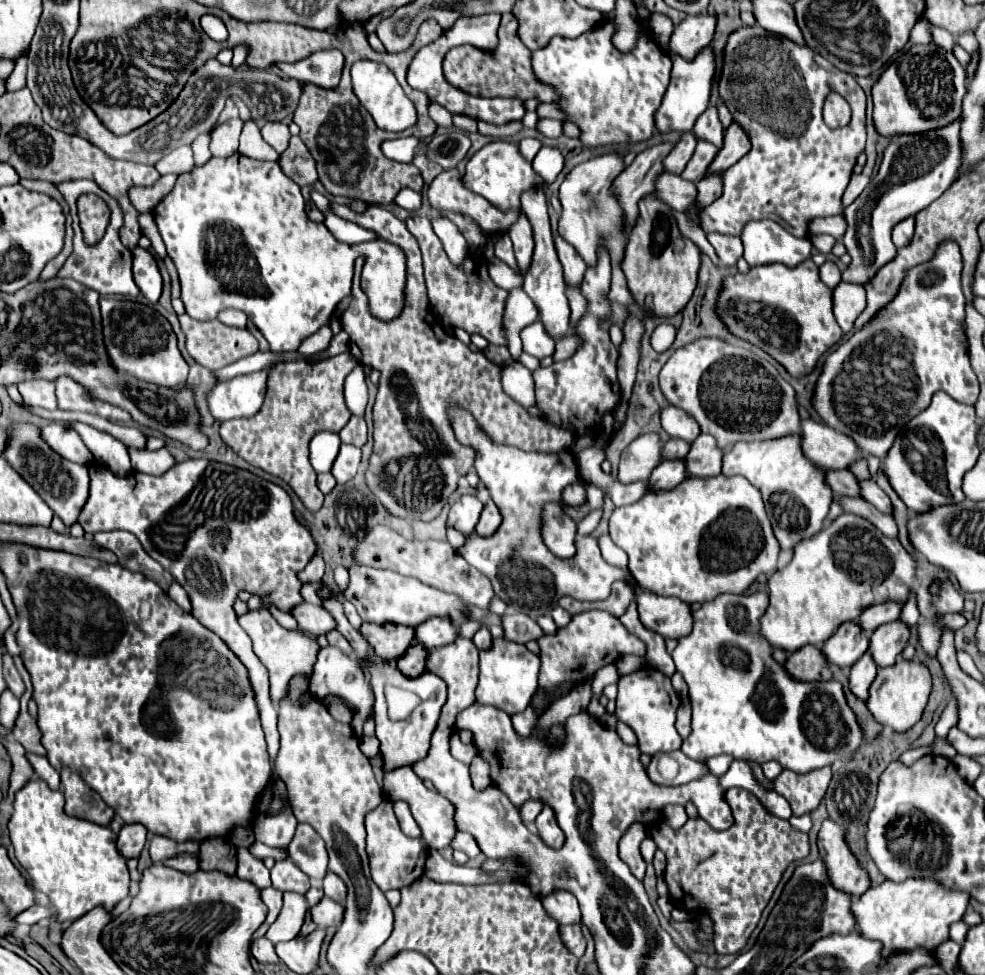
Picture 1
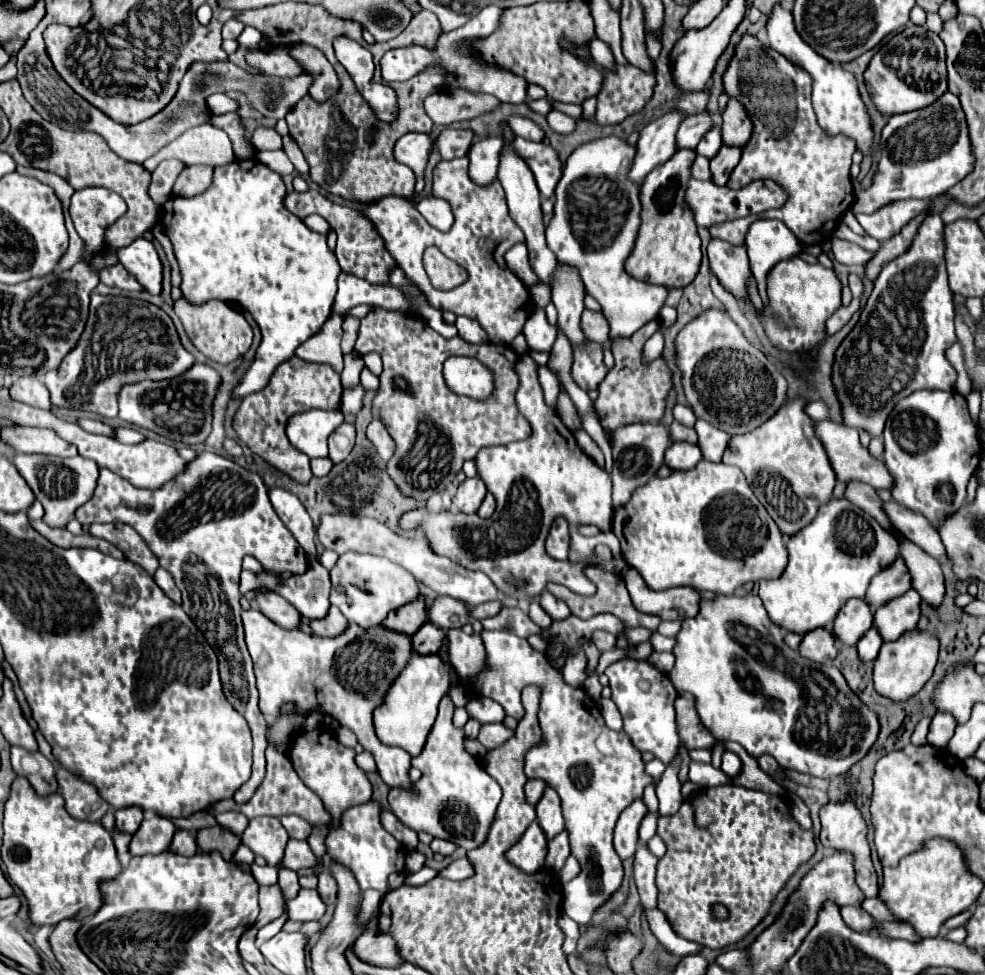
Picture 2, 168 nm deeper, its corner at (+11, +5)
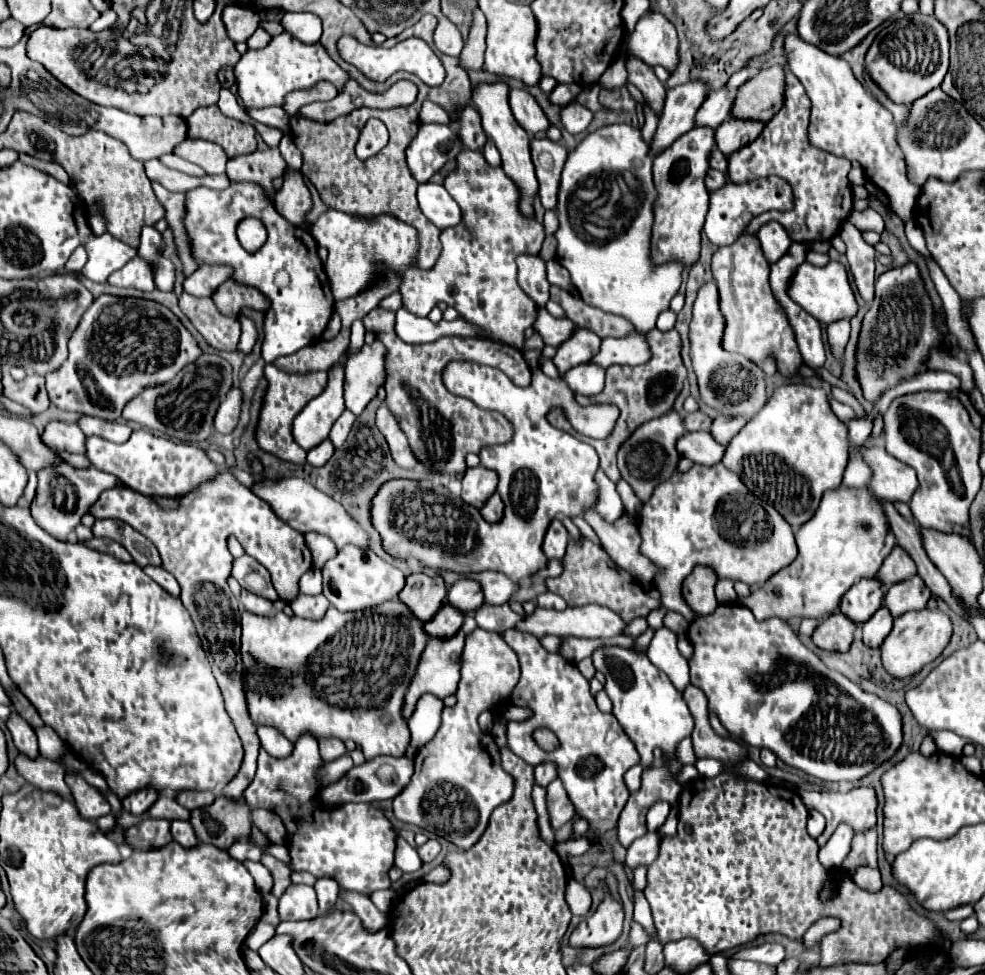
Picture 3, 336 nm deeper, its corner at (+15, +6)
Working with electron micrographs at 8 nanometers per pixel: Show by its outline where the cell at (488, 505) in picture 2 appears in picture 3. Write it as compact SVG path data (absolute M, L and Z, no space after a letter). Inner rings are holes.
M495 492L495 494L485 502L485 506L483 506L479 512L481 512L481 516L483 516L487 522L497 522L497 520L501 518L501 514L503 514L503 502L501 502L499 494Z

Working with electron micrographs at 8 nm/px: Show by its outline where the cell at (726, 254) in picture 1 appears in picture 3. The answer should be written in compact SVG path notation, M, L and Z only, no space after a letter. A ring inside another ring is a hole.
M741 236L737 242L721 246L711 258L711 272L719 288L721 312L725 316L725 350L753 358L757 364L761 364L769 352L773 352L777 370L787 378L799 378L797 368L803 364L803 360L797 350L793 330L789 330L789 322L785 322L785 314L771 294L769 264L757 246L757 238Z

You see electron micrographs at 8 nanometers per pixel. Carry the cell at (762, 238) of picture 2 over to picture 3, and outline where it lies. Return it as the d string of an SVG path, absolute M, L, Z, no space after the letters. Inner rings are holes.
M767 222L765 226L761 226L761 230L757 232L757 240L769 264L777 262L793 242L779 222Z

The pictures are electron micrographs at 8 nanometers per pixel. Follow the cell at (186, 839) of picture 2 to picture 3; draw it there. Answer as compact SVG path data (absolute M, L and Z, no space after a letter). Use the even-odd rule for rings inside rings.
M171 822L171 834L173 834L173 840L179 842L183 848L191 848L197 844L197 836L193 834L193 828L189 822Z

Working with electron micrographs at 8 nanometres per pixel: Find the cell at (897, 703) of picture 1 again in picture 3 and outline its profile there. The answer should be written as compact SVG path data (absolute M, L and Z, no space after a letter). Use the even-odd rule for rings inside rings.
M921 610L921 612L907 612L901 618L895 618L893 630L881 644L881 662L889 676L893 678L909 678L915 676L927 662L933 662L943 648L949 644L951 638L951 620L947 614L939 610Z

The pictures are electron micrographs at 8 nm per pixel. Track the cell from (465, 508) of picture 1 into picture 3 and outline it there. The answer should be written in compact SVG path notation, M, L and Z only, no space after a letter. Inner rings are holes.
M483 466L467 468L461 484L463 484L461 498L471 506L481 508L497 488L497 474Z

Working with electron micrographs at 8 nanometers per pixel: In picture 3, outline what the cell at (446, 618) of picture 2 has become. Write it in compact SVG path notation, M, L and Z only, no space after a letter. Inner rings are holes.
M457 582L447 590L447 604L469 614L483 604L481 588L475 582Z

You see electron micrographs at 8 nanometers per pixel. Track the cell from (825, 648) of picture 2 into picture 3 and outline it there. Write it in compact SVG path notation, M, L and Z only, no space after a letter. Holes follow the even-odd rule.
M843 614L827 616L819 622L815 628L811 642L821 650L833 650L833 652L847 652L853 642L853 630L857 624L849 622Z

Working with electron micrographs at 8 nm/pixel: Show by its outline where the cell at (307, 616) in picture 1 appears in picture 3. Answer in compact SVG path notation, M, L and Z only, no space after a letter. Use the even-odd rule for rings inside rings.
M241 590L241 602L243 606L253 612L253 614L261 614L261 616L269 616L273 612L273 602L263 598L263 596L257 596L249 590Z

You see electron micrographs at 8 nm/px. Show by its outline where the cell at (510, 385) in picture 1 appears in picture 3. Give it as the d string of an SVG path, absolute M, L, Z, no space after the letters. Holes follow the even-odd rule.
M455 360L443 370L443 384L455 396L463 396L482 409L497 410L513 425L511 442L487 446L479 452L481 466L499 476L497 492L505 504L503 518L495 524L485 522L477 508L465 504L441 484L435 486L431 480L397 480L387 482L373 500L373 526L383 538L383 548L397 558L411 556L427 568L461 574L495 570L519 582L547 566L541 542L549 522L559 516L583 516L585 510L597 504L597 452L589 444L549 424L547 414L551 408L577 408L577 402L565 382L545 376L539 366L533 368L531 384L517 388L497 368ZM510 494L519 494L519 500L511 500Z

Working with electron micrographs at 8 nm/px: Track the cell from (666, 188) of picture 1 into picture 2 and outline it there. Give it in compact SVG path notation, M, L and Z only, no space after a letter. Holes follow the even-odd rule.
M691 179L687 187L687 203L695 211L695 221L697 225L707 227L707 229L713 227L713 223L725 223L729 219L741 219L747 215L759 215L767 209L783 207L785 199L787 199L785 189L771 179L753 181L737 191L729 187L717 187L713 181L697 181L697 179Z

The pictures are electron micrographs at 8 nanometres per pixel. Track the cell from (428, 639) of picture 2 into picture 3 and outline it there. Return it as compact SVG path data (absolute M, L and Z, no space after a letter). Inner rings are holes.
M445 604L427 624L425 624L425 632L433 638L451 638L453 634L459 632L463 622L463 614L459 610L455 610L453 606Z

